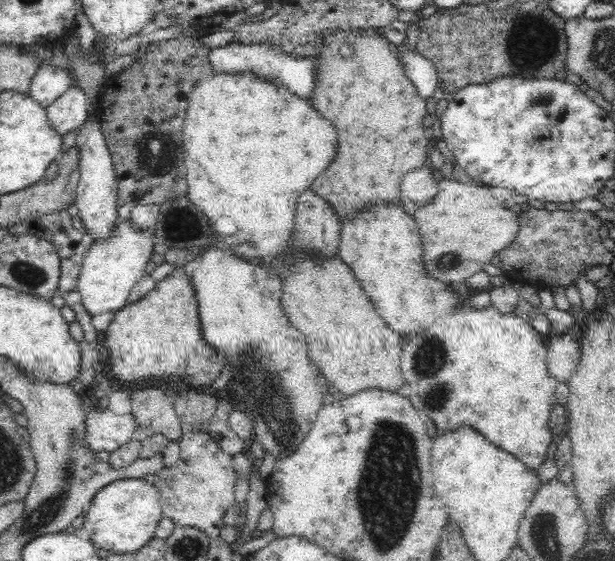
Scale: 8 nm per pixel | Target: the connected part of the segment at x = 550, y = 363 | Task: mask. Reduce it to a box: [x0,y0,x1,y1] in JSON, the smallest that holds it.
[546,328,581,384]

